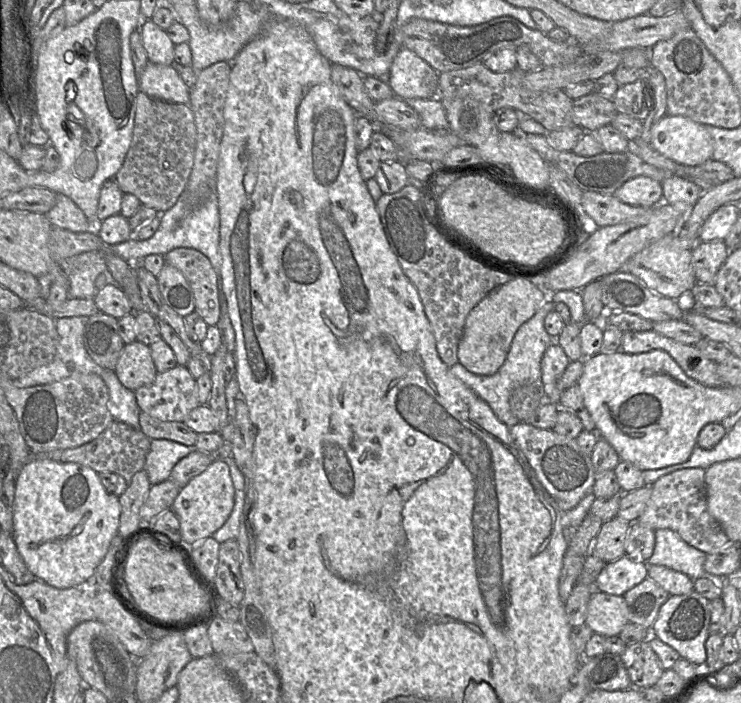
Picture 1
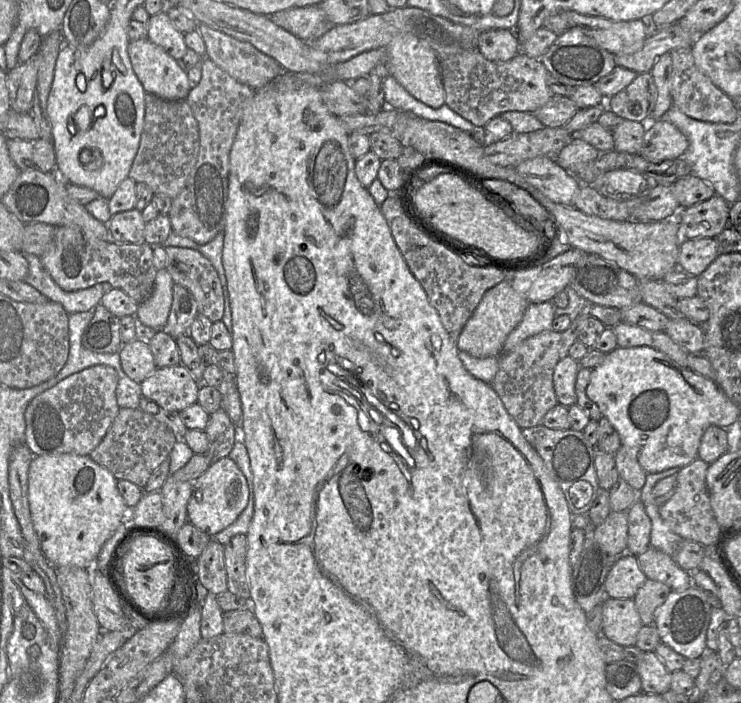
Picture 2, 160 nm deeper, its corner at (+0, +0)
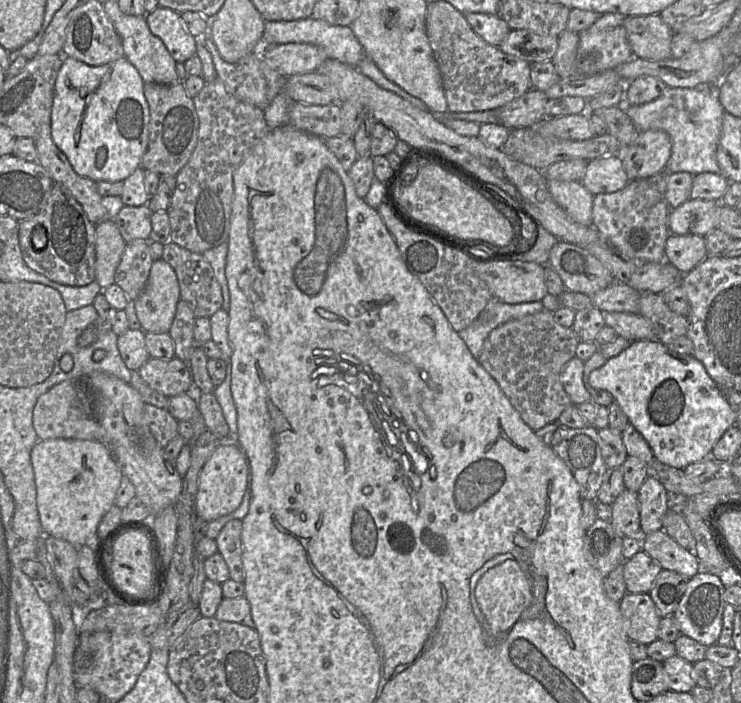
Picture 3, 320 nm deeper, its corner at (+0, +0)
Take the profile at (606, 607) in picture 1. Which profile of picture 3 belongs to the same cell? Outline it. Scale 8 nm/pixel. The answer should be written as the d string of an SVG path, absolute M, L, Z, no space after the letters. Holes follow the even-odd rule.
M628 593L619 602L630 640L649 645L658 639L661 620L649 593Z

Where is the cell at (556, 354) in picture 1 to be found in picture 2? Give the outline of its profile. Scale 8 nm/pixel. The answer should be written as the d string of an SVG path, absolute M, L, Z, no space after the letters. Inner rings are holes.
M567 355L557 363L553 373L557 400L568 408L577 402L575 383L579 369L579 361Z

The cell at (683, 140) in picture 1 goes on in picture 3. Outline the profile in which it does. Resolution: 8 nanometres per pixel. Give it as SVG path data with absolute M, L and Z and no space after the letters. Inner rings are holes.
M663 130L638 132L627 146L620 146L620 156L629 180L648 178L666 170L672 142Z

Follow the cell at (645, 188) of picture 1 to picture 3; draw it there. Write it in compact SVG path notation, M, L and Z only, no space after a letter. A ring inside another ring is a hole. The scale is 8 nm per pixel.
M619 153L587 161L581 183L593 195L618 191L630 181Z

